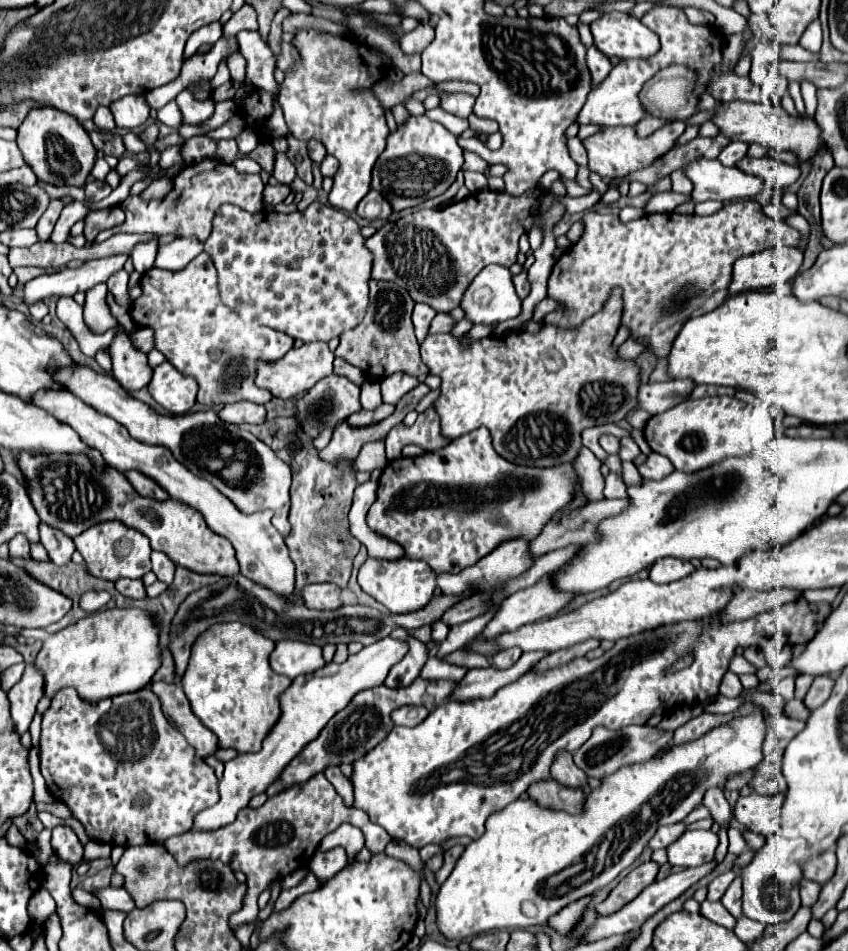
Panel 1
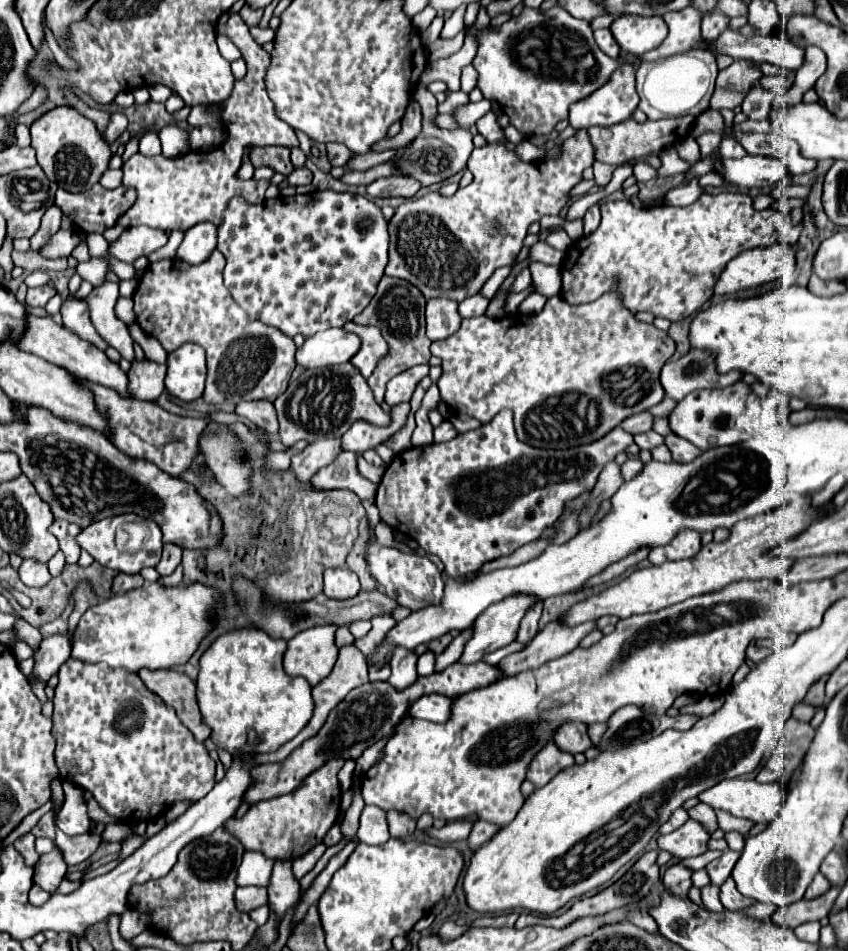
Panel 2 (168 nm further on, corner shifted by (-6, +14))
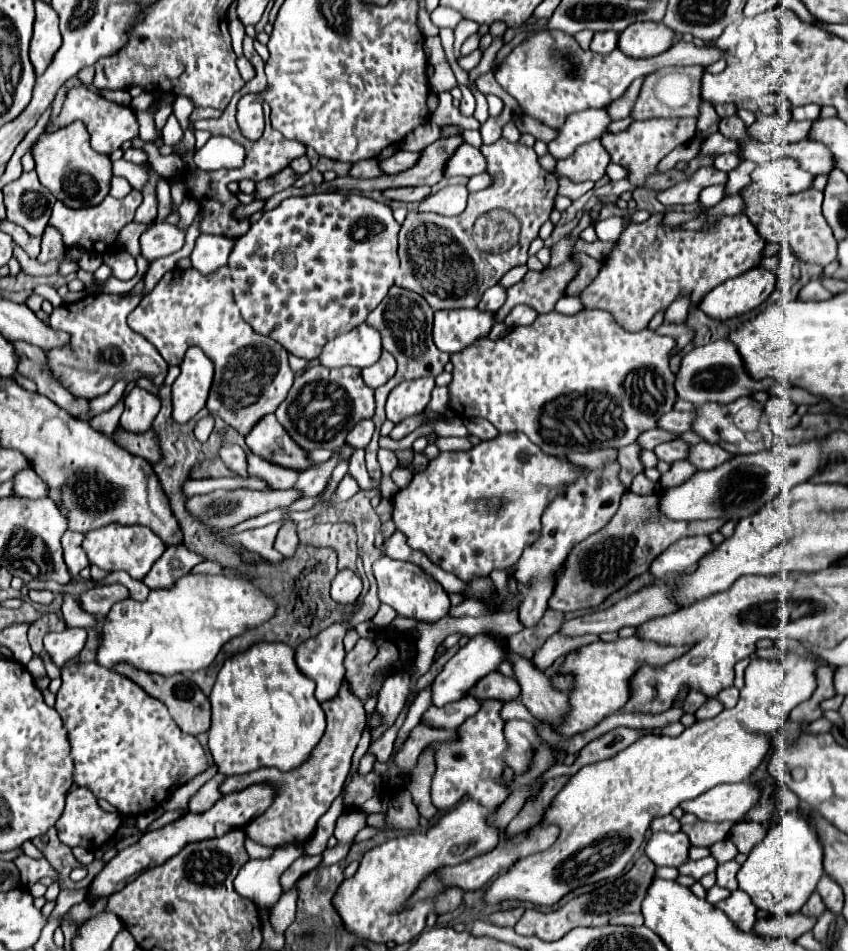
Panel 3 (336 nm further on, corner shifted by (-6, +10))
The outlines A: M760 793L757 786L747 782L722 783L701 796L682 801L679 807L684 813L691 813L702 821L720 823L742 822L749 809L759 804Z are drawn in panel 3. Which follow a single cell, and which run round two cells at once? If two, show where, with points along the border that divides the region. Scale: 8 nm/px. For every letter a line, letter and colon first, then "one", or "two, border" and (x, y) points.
A: one

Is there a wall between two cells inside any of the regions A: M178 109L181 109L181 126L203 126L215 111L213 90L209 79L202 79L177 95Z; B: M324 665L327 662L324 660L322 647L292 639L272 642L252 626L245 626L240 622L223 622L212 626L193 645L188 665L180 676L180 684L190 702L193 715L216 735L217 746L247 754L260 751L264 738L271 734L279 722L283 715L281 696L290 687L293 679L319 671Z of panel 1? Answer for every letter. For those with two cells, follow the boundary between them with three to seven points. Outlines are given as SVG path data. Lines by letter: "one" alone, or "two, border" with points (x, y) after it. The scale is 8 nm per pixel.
A: two, border (190, 88), (191, 94), (197, 100), (200, 101), (207, 98), (212, 100)
B: two, border (275, 642), (268, 657), (269, 666), (276, 673), (292, 679)

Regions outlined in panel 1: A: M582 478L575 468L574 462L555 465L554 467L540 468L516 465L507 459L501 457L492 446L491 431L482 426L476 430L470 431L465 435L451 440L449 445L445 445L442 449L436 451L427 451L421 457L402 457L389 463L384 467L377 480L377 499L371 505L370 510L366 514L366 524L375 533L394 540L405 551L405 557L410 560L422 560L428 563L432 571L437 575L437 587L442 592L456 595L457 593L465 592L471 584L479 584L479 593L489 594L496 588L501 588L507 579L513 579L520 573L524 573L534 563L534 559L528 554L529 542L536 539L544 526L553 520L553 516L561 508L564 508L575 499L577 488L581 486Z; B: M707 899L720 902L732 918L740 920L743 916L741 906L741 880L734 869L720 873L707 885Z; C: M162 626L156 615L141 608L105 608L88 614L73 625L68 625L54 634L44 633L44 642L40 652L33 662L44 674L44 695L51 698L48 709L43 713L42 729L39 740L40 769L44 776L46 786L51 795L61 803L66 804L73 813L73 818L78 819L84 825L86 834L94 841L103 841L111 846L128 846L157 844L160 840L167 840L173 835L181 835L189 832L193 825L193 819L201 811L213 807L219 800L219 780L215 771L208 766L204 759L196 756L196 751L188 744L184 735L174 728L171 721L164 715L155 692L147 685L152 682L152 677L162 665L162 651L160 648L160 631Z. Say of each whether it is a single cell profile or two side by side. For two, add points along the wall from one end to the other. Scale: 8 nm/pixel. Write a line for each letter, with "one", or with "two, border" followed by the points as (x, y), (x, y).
A: two, border (528, 542), (522, 538), (509, 539), (458, 573), (442, 573), (437, 575)
B: two, border (737, 874), (720, 896), (719, 901)
C: two, border (146, 687), (100, 698), (95, 702), (83, 699), (71, 686), (58, 690), (50, 697)

